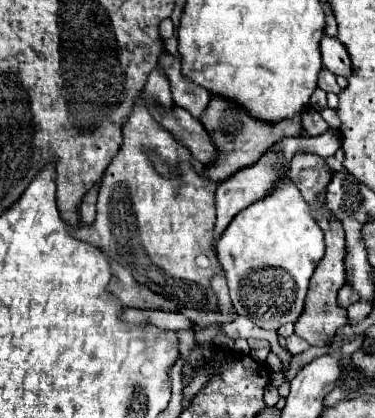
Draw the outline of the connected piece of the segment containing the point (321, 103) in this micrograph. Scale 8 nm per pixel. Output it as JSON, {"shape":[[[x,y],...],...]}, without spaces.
{"shape":[[[317,88],[310,98],[310,106],[316,111],[325,109],[327,107],[327,93]]]}

